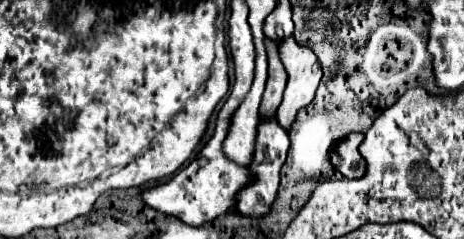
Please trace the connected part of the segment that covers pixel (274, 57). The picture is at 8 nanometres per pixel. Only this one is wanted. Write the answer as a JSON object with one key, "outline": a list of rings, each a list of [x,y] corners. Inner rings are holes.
{"outline":[[[269,39],[265,41],[265,45],[267,45],[267,55],[269,55],[269,79],[267,79],[267,87],[265,87],[263,101],[261,101],[261,117],[273,119],[275,111],[281,103],[281,97],[283,97],[287,73],[285,73],[281,59],[279,59],[277,47],[273,47],[273,43],[269,43]]]}

